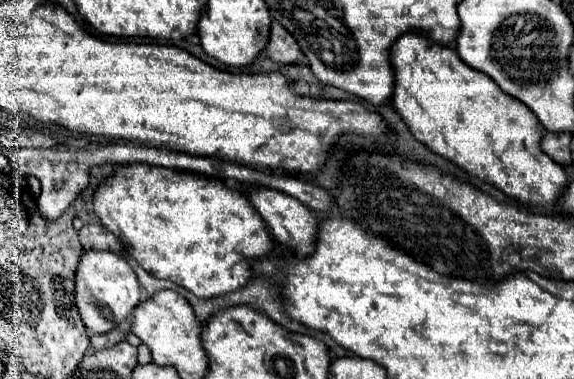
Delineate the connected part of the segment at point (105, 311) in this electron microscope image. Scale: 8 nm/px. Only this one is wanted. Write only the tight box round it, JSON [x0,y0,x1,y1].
[75,250,139,334]

